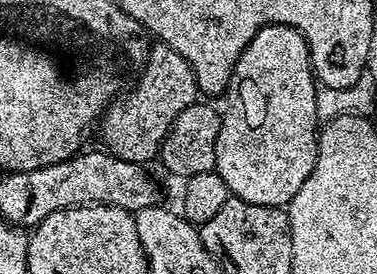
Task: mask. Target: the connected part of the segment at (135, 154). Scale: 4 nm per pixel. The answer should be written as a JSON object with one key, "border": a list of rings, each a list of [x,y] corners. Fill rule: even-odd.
{"border":[[[160,43],[150,48],[141,75],[137,89],[130,91],[126,101],[118,100],[105,110],[99,122],[99,130],[101,129],[102,139],[109,144],[106,146],[118,157],[144,166],[145,161],[152,157],[154,160],[160,154],[161,144],[165,142],[179,111],[198,104],[199,90],[197,76],[193,74],[187,59]]]}

